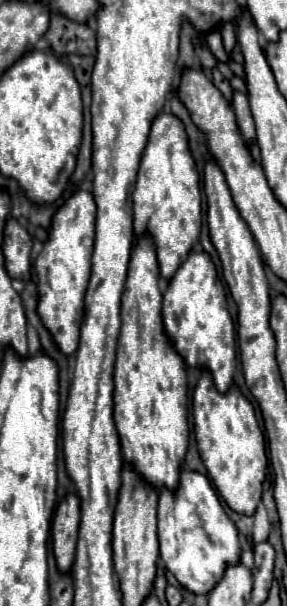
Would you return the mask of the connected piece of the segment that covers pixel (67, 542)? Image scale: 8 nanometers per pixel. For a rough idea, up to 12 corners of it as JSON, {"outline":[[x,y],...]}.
{"outline":[[67,494],[53,518],[53,552],[61,574],[73,566],[79,498]]}

